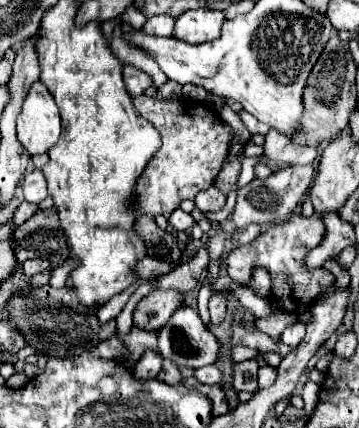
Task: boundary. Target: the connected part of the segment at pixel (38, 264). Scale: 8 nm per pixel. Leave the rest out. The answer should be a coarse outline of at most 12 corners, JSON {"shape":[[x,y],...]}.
{"shape":[[29,259],[21,265],[27,277],[43,273],[49,261]]}

